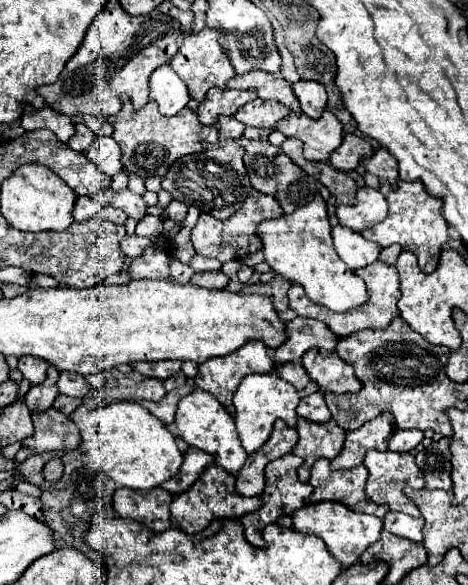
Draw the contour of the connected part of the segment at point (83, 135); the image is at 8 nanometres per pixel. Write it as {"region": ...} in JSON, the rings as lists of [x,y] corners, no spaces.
{"region":[[[75,123],[75,135],[69,139],[69,147],[75,151],[85,153],[89,149],[89,145],[93,143],[93,133],[89,127],[85,127],[83,123]]]}

